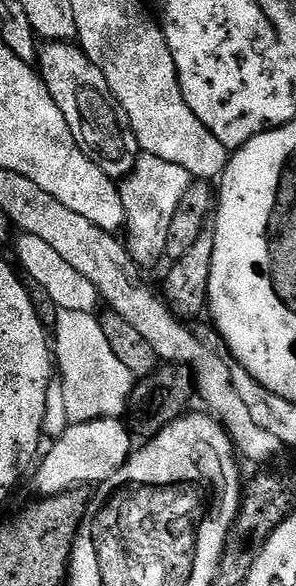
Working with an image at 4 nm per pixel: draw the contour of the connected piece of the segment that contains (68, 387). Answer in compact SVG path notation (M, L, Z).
M58 309L55 315L53 360L57 368L59 364L59 384L63 387L63 412L67 422L122 417L134 388L131 372L111 357L111 343L92 323L92 313Z

